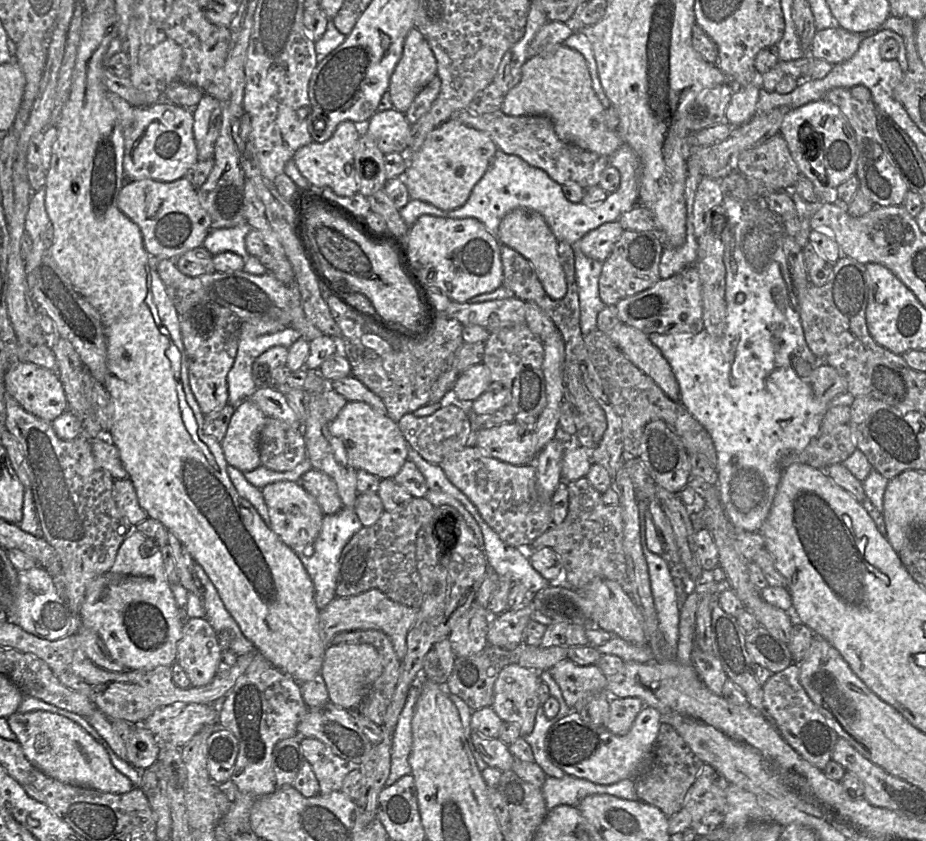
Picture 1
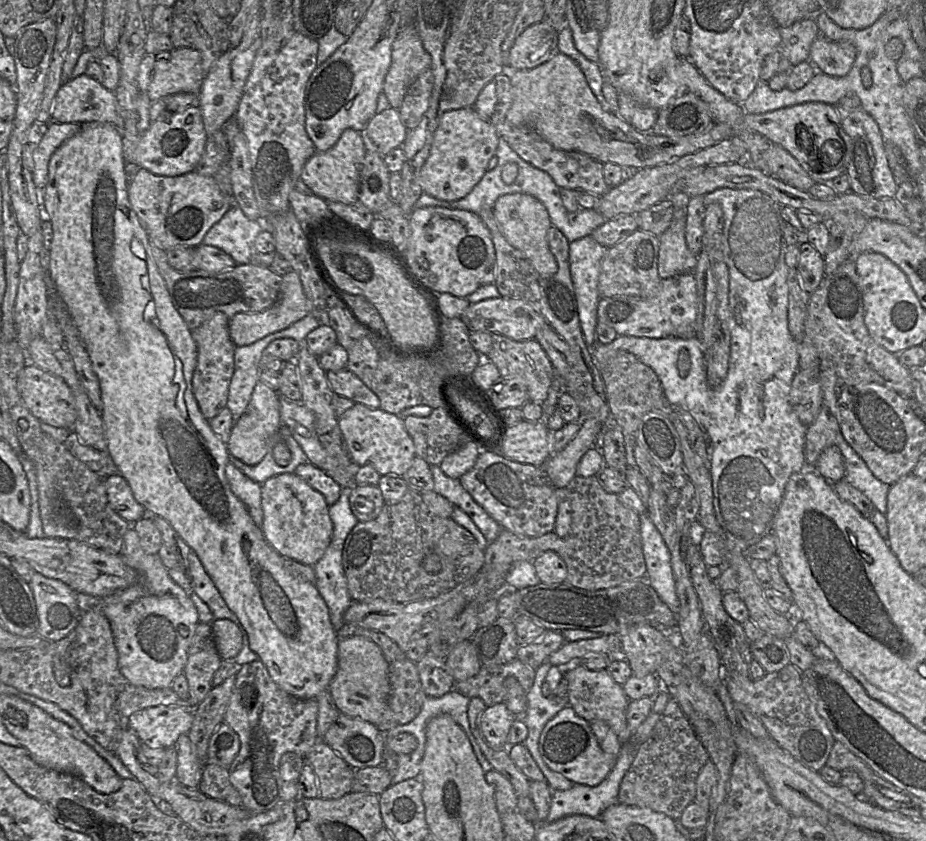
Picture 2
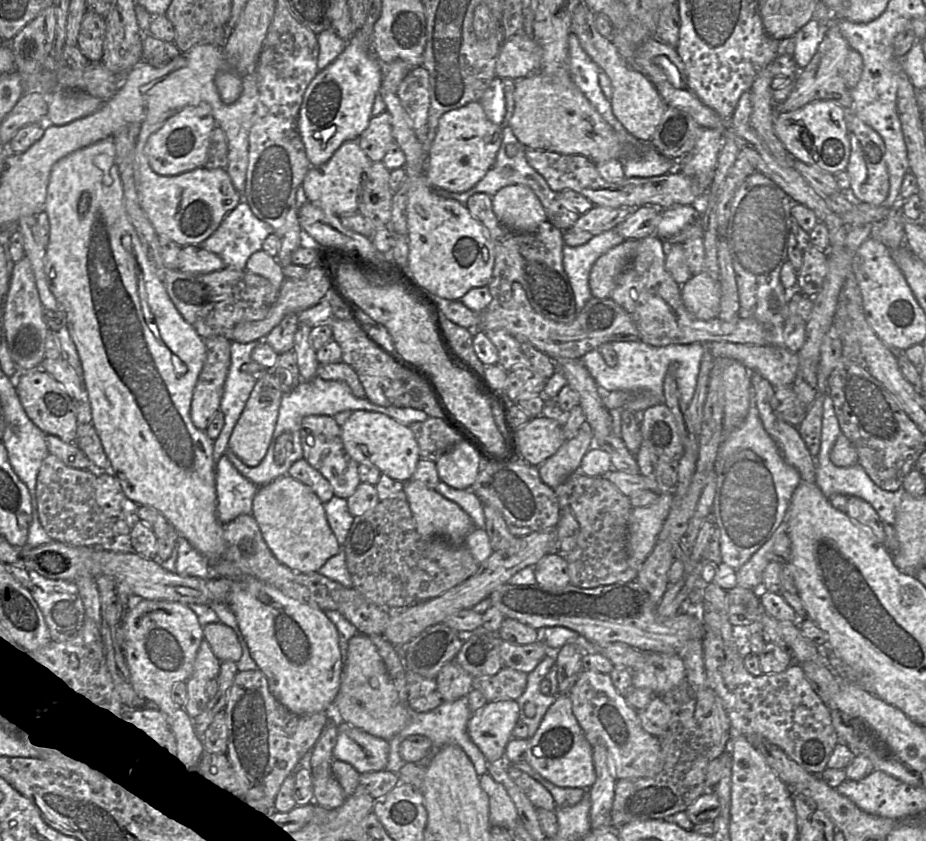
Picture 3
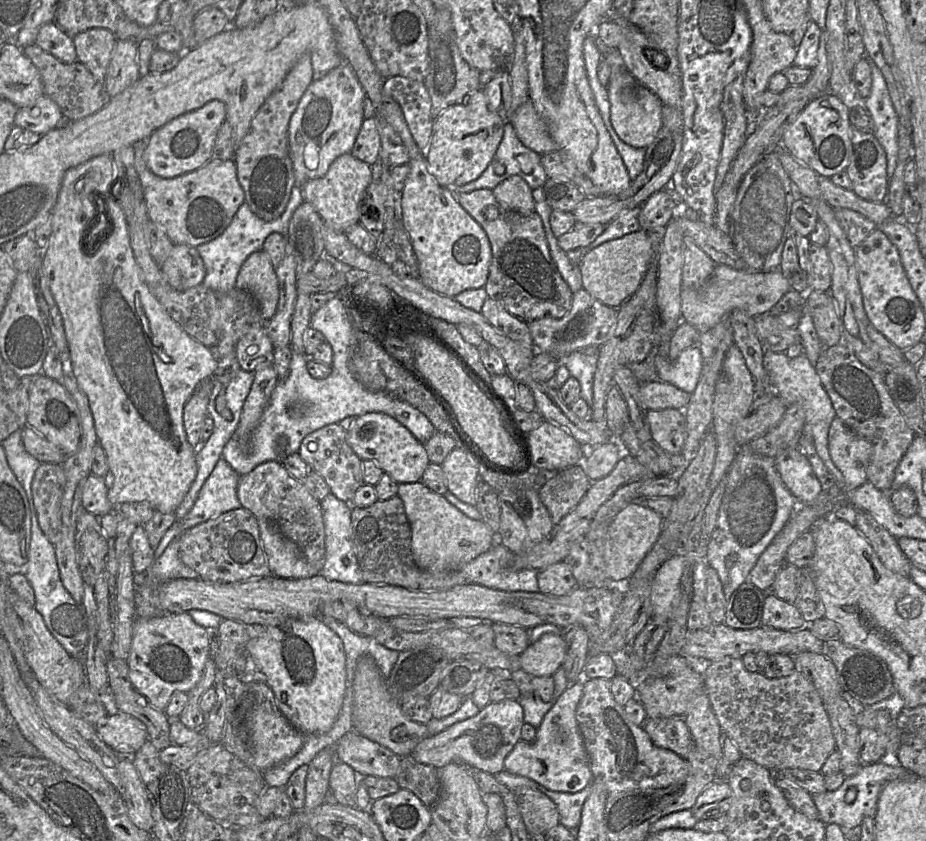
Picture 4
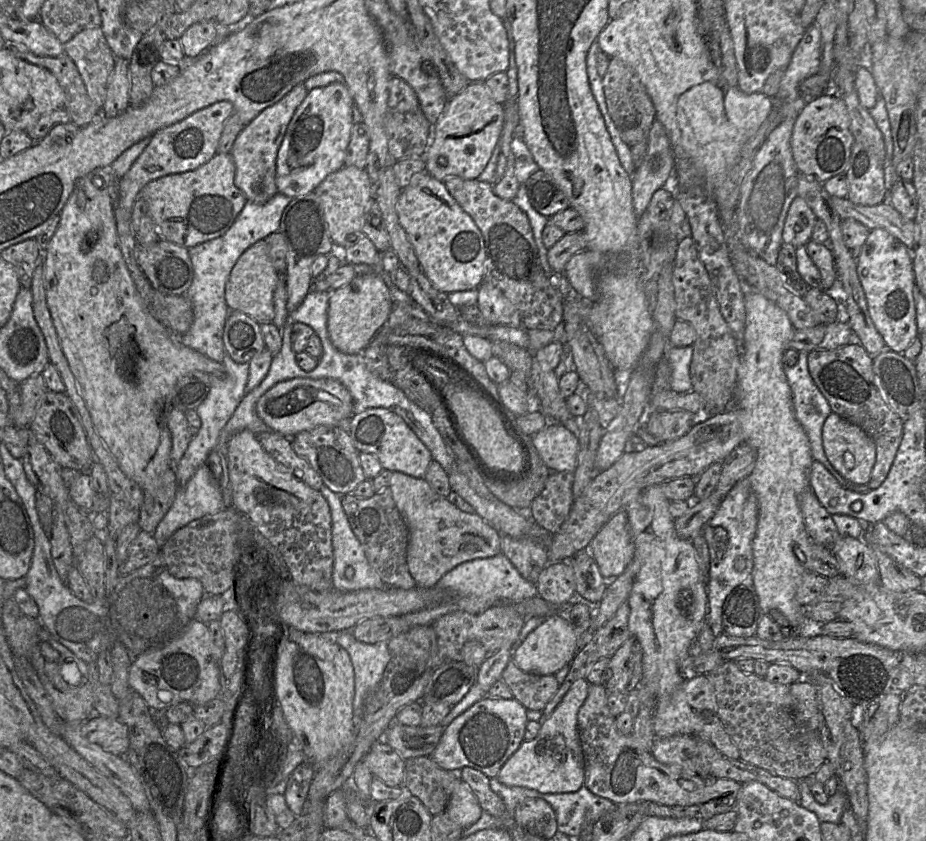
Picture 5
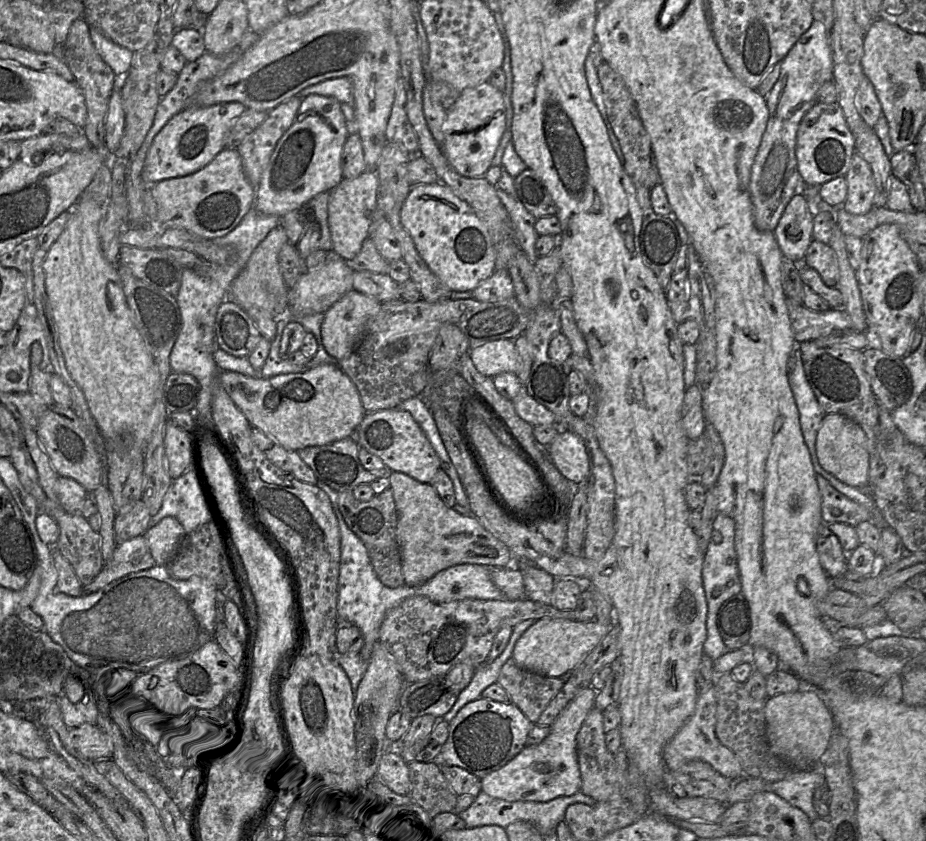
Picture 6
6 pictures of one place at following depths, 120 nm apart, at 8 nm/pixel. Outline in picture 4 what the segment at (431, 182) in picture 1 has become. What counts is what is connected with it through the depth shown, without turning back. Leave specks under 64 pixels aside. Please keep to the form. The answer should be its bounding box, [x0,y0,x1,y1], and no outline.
[425,87,505,187]

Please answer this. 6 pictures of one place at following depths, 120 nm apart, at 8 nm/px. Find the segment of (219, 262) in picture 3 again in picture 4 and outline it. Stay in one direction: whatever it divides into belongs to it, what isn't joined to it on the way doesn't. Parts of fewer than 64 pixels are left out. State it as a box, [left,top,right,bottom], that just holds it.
[160,244,205,291]

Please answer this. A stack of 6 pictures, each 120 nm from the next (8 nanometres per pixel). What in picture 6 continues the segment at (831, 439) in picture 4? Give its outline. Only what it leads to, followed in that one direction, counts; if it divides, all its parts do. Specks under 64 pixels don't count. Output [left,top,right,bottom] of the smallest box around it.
[816,414,870,487]

